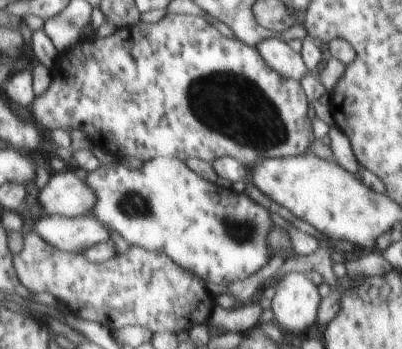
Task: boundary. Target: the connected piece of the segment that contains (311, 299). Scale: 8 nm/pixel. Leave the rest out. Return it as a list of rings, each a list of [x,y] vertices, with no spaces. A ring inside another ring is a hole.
[[[284,269],[273,281],[275,293],[271,309],[274,323],[289,333],[305,333],[317,321],[318,291],[306,274]]]

